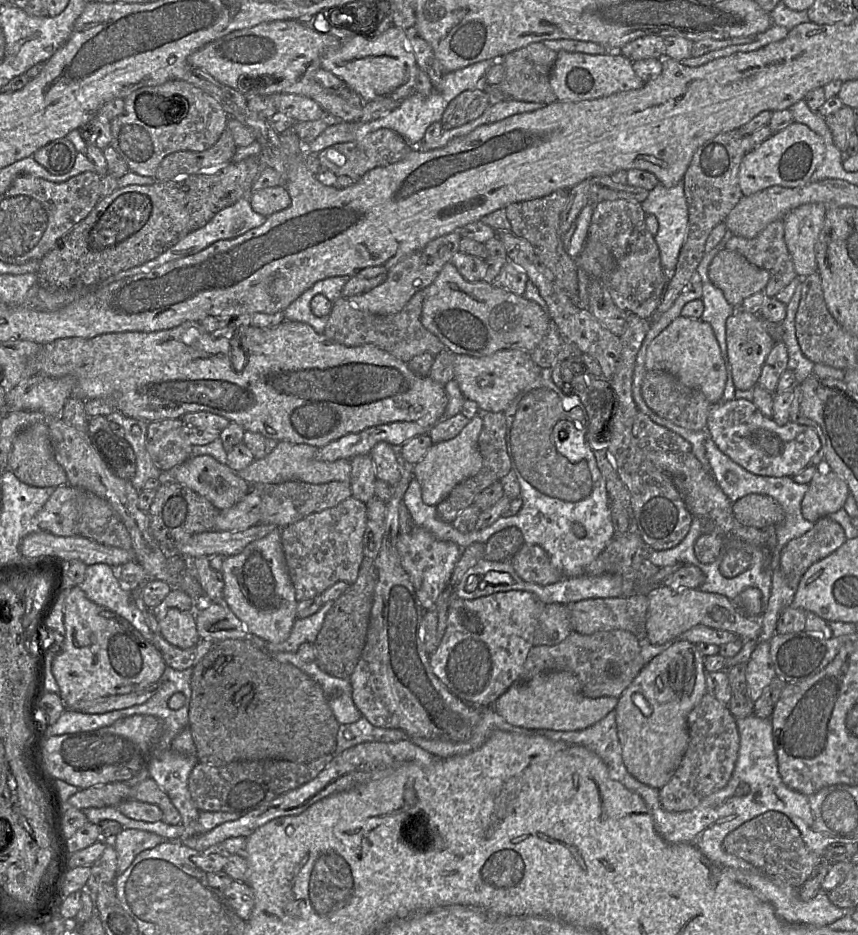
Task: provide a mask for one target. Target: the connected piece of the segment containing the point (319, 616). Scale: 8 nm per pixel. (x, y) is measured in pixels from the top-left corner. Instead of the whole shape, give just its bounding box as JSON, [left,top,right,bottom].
[248,601,334,653]

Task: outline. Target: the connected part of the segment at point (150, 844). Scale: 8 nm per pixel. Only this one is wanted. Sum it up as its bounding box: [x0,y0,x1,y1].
[112,829,166,875]

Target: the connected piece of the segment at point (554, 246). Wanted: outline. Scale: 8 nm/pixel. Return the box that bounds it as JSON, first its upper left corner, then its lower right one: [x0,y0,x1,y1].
[505,189,579,307]

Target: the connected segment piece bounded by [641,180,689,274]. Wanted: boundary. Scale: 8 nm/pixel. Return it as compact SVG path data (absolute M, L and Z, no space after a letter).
M683 180L671 188L658 183L641 202L641 207L646 214L652 214L658 220L655 241L660 262L665 273L671 274L684 244L689 221Z

